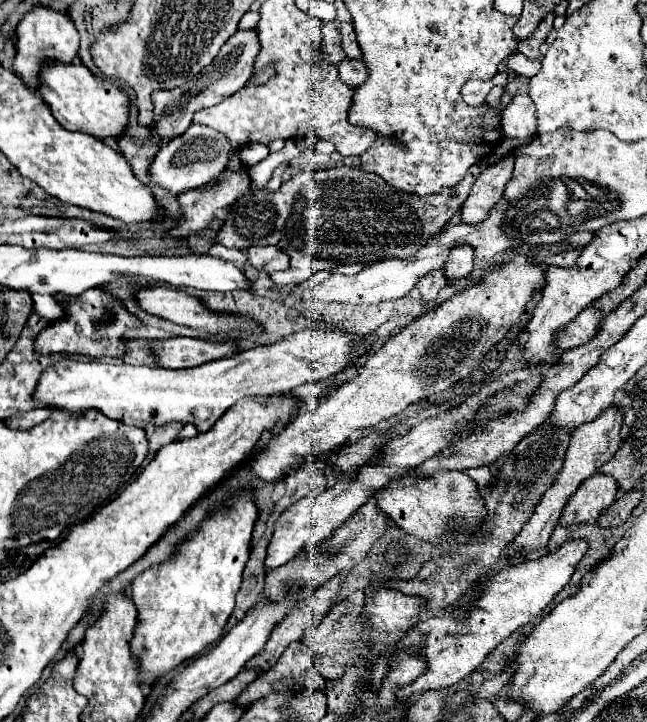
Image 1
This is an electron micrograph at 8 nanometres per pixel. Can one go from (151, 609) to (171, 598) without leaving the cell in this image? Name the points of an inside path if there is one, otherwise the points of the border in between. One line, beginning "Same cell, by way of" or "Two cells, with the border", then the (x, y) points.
Same cell, by way of (158, 599)

